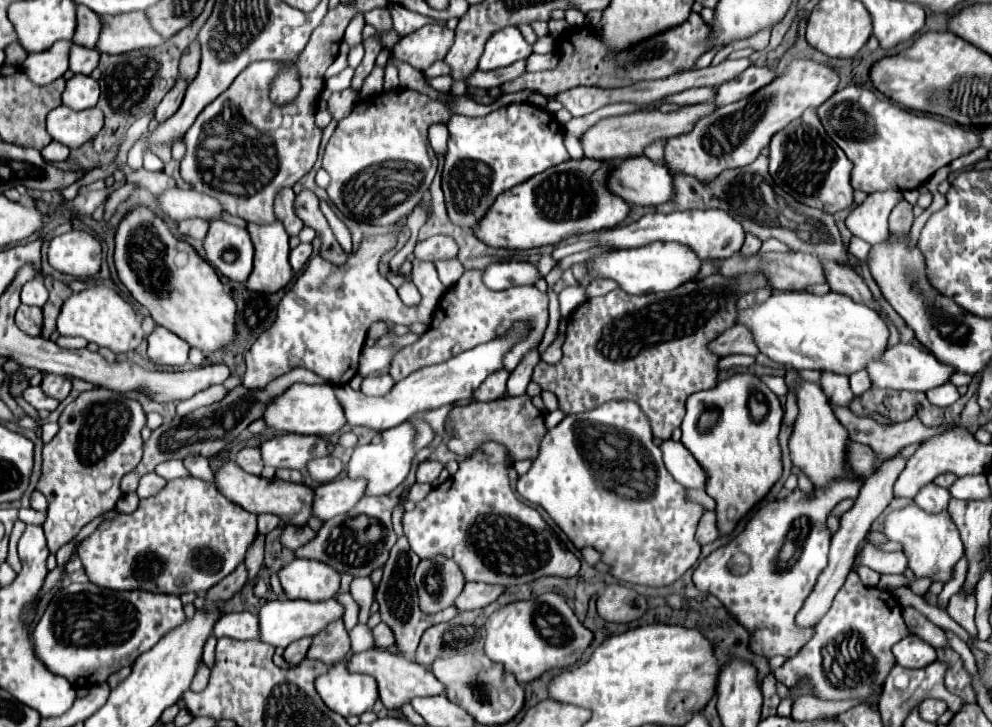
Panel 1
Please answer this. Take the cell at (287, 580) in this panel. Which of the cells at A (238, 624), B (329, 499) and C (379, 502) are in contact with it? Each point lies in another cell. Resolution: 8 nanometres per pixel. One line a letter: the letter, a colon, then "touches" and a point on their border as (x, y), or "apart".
A: apart
B: apart
C: touches (321, 561)

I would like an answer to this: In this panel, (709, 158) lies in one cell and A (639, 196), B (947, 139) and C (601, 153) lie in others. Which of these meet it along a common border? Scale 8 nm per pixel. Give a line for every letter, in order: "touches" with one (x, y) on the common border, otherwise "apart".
A: touches (667, 169)
B: touches (827, 98)
C: touches (694, 125)

